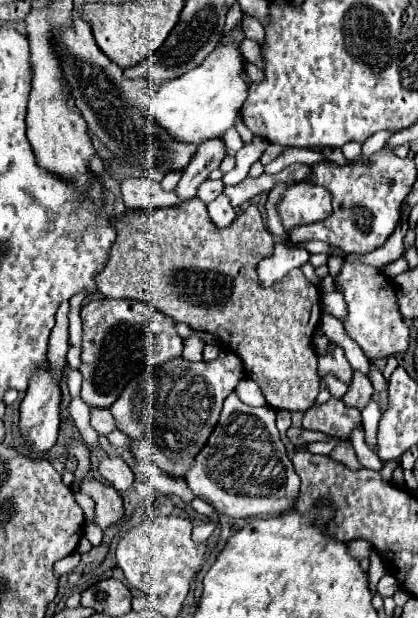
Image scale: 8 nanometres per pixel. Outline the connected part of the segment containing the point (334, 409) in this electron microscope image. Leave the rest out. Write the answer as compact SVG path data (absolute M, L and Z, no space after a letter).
M329 398L325 404L313 406L305 412L303 426L349 440L353 428L361 426L361 412L355 408L347 408L337 398Z

